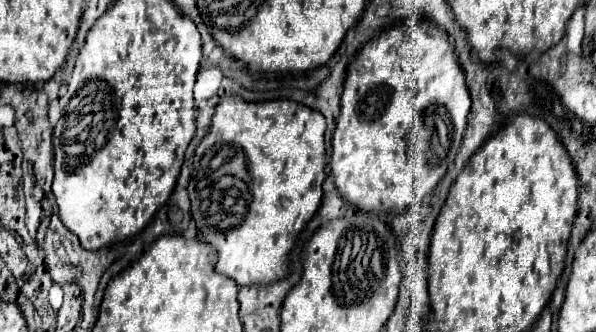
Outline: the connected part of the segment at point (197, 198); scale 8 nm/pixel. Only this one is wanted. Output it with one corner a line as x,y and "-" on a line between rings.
231,96
221,100
221,104
215,108
215,116
211,122
211,130
209,134
201,140
201,144
195,150
195,162
191,168
191,180
189,180
189,198
191,198
191,216
197,224
197,230
201,234
201,240
215,246
217,254
219,254
219,262
217,262
217,270
221,270
225,276
231,276
241,288
245,286
261,286
261,284
269,284
269,282
279,282
289,274
289,256
291,250
297,244
297,236
301,234
301,230
305,228
305,224
315,216
315,212
321,206
321,196
323,196
323,180
325,180
325,142
323,142
323,134
325,134
325,118
321,112
303,108
295,102
269,102
269,106
265,106
265,102
245,102
239,96

